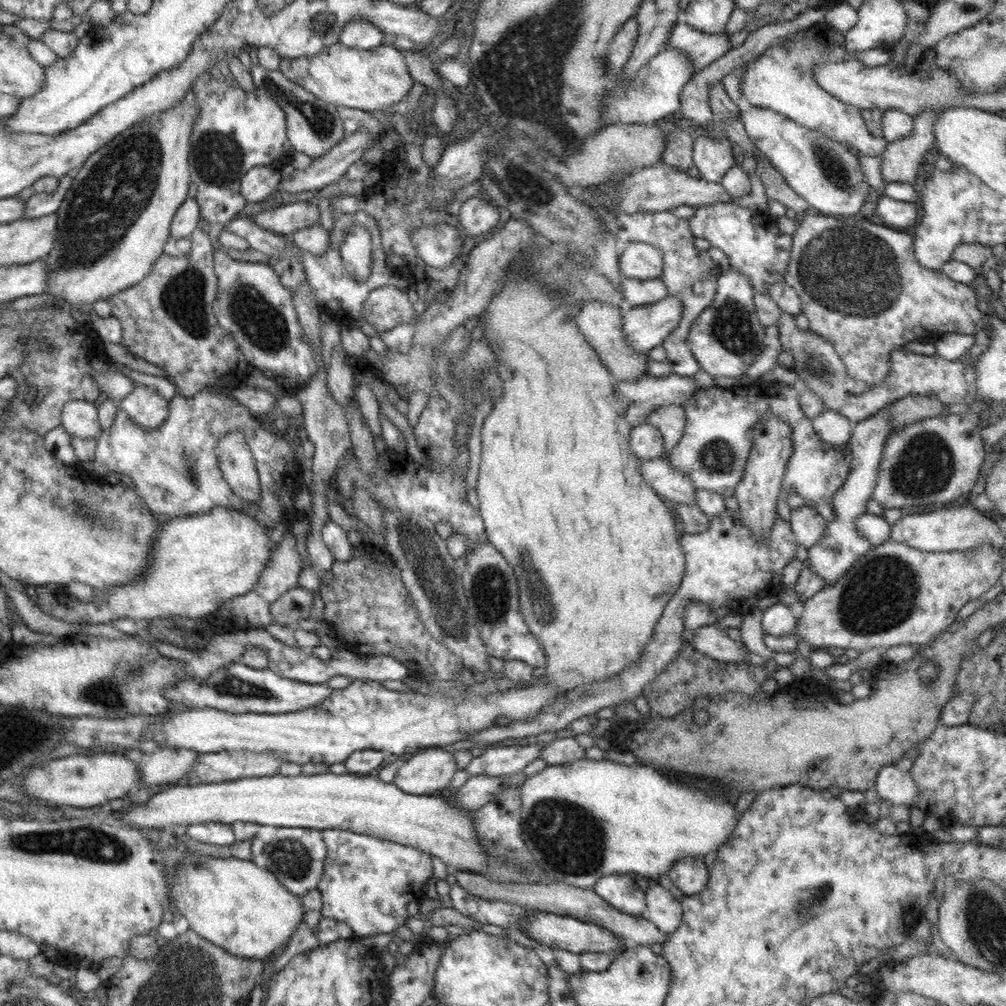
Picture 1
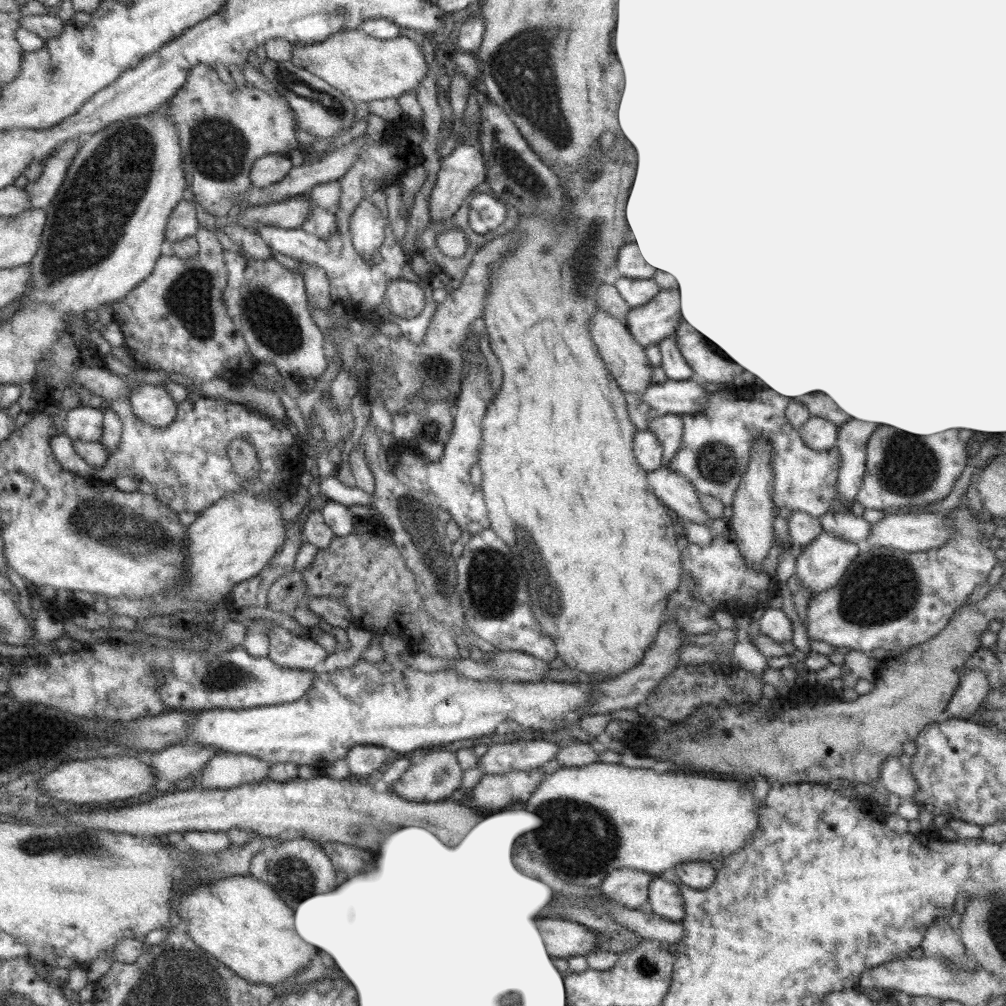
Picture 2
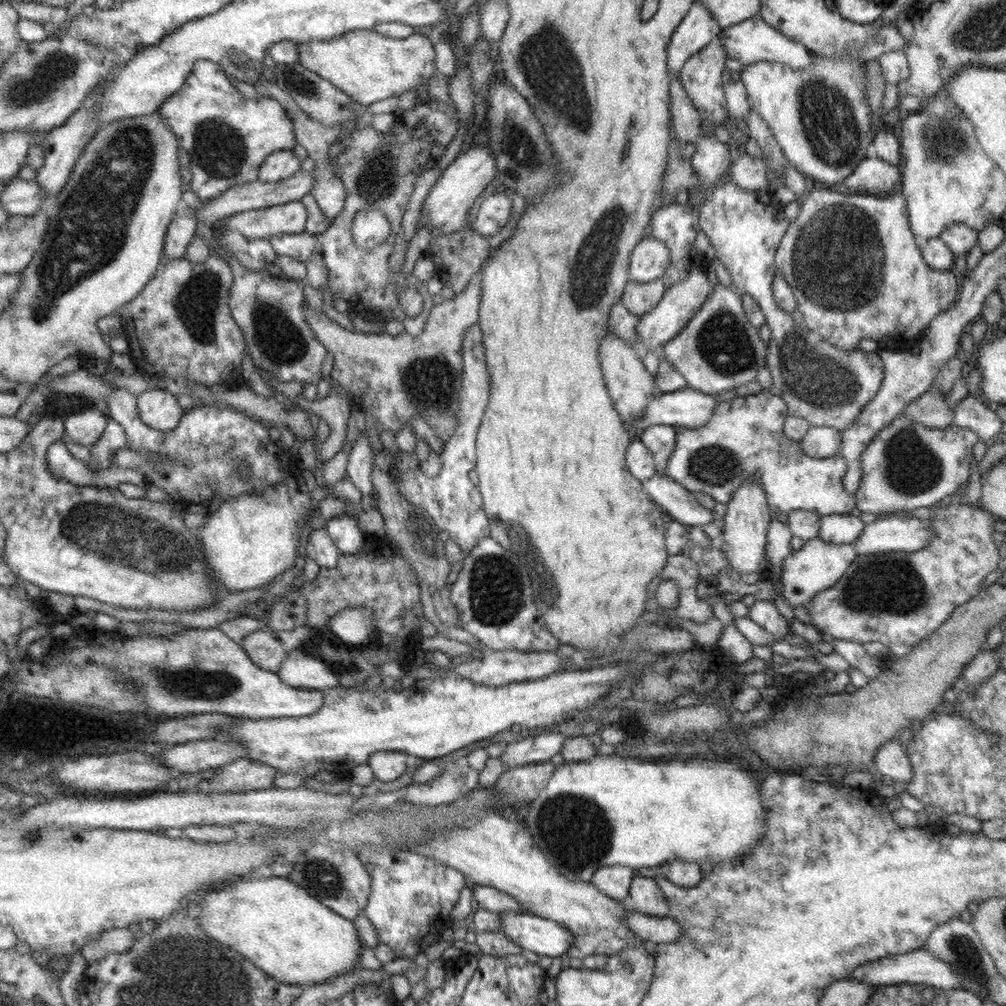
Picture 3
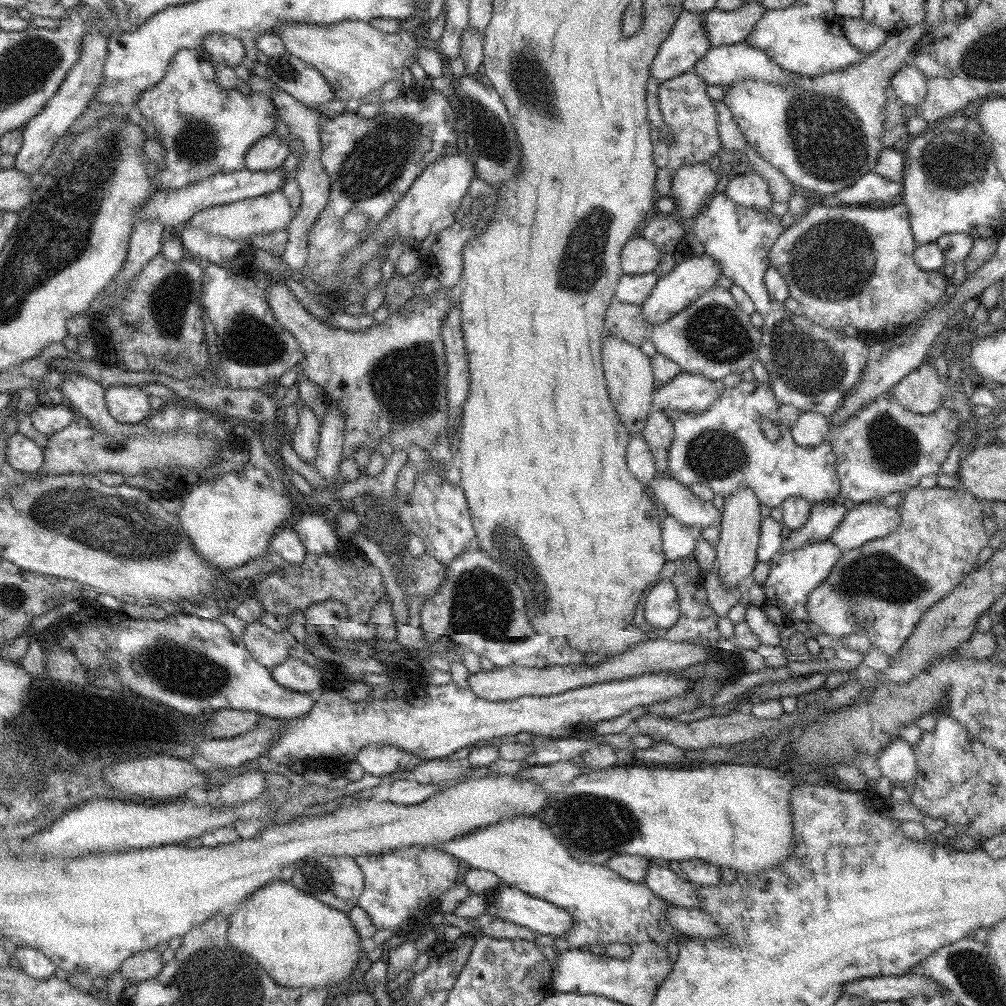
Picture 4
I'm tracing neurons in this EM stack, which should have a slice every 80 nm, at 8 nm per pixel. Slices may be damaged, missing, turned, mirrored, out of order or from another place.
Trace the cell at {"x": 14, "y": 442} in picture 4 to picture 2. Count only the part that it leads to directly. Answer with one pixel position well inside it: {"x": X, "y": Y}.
{"x": 64, "y": 449}

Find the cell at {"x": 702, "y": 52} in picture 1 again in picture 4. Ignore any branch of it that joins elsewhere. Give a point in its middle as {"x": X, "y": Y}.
{"x": 723, "y": 28}

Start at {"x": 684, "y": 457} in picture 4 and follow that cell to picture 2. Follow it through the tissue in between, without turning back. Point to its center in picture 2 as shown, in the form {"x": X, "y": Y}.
{"x": 716, "y": 447}

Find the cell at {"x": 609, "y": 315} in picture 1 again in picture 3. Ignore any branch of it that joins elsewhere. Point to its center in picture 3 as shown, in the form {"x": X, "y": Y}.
{"x": 630, "y": 387}

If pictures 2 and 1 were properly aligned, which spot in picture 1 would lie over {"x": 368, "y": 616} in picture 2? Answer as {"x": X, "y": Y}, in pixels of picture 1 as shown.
{"x": 371, "y": 641}

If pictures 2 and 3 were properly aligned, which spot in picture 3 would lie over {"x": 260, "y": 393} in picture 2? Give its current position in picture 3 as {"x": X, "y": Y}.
{"x": 262, "y": 400}

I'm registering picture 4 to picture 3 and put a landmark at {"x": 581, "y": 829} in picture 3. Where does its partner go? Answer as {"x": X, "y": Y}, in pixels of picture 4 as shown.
{"x": 598, "y": 823}

